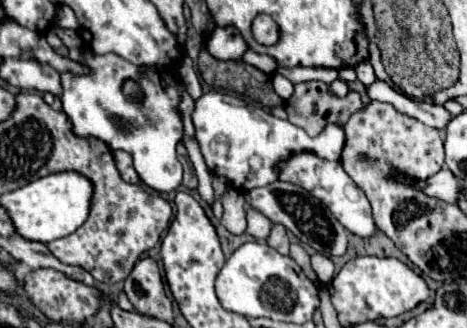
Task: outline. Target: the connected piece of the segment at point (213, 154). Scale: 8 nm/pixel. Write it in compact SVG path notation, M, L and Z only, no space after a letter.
M220 91L204 93L196 101L192 121L210 173L226 177L230 185L240 193L248 193L248 189L264 187L276 181L276 161L286 159L298 151L312 151L322 159L340 161L340 153L346 141L342 125L326 125L318 137L308 137L304 129L292 125L288 119L272 117L262 107L258 109L234 95Z

